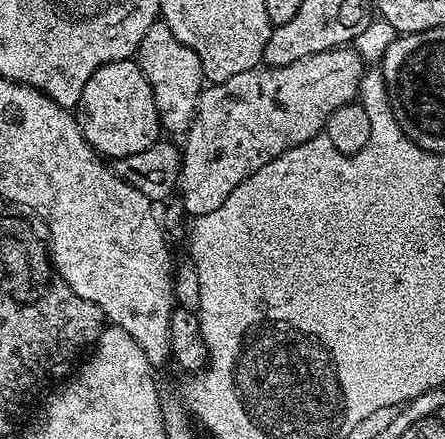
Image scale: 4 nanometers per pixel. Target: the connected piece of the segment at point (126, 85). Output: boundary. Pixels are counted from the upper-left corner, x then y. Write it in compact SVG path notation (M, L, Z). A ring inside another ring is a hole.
M133 59L99 67L87 79L87 87L83 87L75 116L87 143L105 159L139 155L139 151L147 151L163 133L155 111L155 95L151 95L151 87Z

